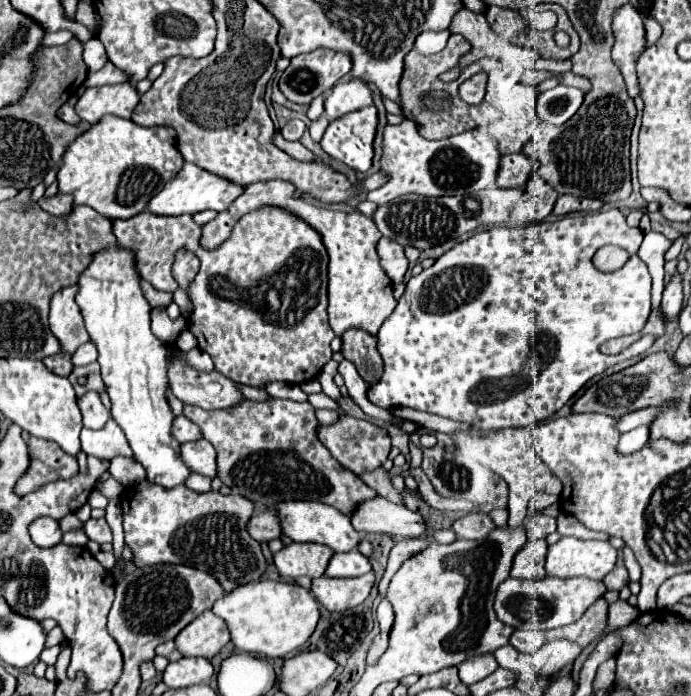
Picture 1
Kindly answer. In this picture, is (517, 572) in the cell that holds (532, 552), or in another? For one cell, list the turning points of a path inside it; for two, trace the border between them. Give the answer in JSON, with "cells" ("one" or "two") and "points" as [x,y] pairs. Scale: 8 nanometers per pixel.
{"cells":"one","points":[[518,570]]}

